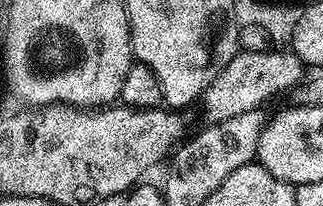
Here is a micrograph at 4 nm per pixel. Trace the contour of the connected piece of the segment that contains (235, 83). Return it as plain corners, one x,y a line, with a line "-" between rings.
240,50
239,54
233,57
233,61
229,61
229,65
225,65
225,69
221,69
221,73
217,73
217,77
207,86
207,90
201,96
206,122
208,124
220,123
229,121
229,117
237,117
246,111
259,111
262,108
262,103
269,102
274,95
279,95
282,91
289,90
290,87
298,88
305,79
305,74
303,75
305,65
295,56
294,51
283,50
283,52

